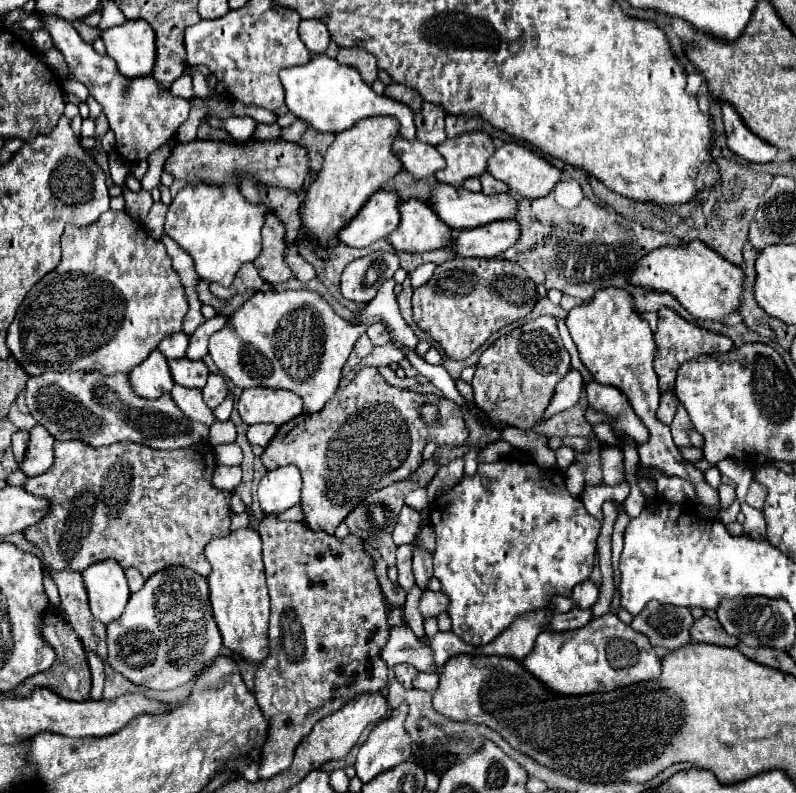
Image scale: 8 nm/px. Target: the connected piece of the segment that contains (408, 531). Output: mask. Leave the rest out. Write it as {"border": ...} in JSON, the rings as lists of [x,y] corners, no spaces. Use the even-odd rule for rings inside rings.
{"border":[[[404,506],[400,512],[400,518],[396,522],[396,528],[394,528],[394,542],[398,546],[410,544],[422,526],[422,520],[426,520],[426,518],[428,518],[426,510],[416,510],[416,508]]]}

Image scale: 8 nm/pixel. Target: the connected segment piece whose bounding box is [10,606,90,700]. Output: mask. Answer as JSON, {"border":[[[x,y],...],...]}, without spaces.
{"border":[[[48,606],[46,612],[42,614],[42,638],[56,650],[56,662],[46,672],[40,672],[36,676],[24,680],[10,694],[28,696],[34,688],[50,688],[66,700],[88,700],[90,698],[90,670],[88,670],[88,664],[86,664],[84,646],[82,646],[80,638],[76,636],[76,632],[72,630],[72,626],[66,622],[66,618],[62,618],[52,606]]]}

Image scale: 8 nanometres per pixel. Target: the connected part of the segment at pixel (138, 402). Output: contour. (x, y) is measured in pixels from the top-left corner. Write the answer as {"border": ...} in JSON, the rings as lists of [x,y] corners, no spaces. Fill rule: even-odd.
{"border":[[[48,372],[32,376],[24,392],[30,414],[56,440],[82,440],[90,446],[108,446],[130,440],[156,450],[176,450],[210,440],[208,426],[184,418],[170,394],[156,400],[136,396],[128,382],[128,374],[102,376],[100,372]],[[70,400],[74,402],[74,410],[86,410],[90,414],[74,414]]]}

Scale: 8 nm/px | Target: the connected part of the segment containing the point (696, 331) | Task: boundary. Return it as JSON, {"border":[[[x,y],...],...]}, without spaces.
{"border":[[[660,308],[658,310],[658,328],[654,332],[656,340],[656,358],[654,358],[654,372],[658,374],[658,388],[664,392],[664,388],[674,388],[676,382],[676,368],[680,368],[684,362],[698,358],[702,354],[714,354],[714,352],[728,352],[732,350],[732,340],[728,336],[704,330],[688,320],[684,320],[680,314],[676,314],[672,308]]]}

